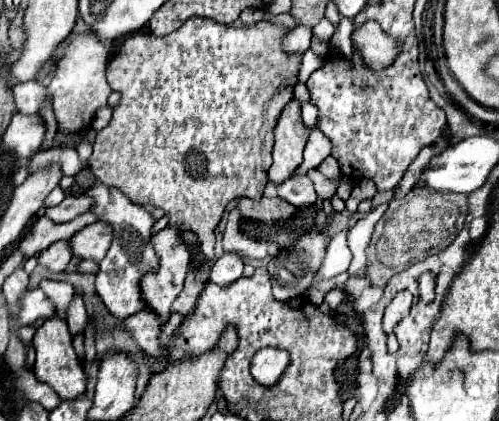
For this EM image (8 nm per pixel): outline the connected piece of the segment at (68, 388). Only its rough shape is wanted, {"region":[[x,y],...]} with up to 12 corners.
{"region":[[45,320],[33,336],[35,378],[61,400],[85,392],[67,322]]}

